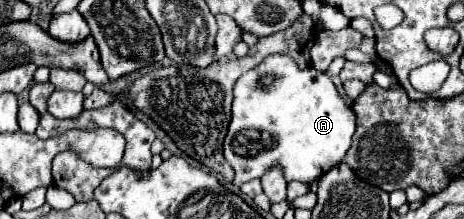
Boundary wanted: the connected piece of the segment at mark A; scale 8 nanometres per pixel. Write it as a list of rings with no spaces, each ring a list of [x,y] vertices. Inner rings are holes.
[[[272,55],[264,59],[258,69],[250,69],[244,73],[234,85],[234,103],[232,103],[232,121],[228,125],[228,133],[224,139],[224,157],[230,167],[236,171],[234,185],[242,185],[244,181],[262,177],[268,167],[274,163],[282,163],[286,181],[302,181],[312,183],[332,167],[340,163],[350,147],[350,139],[356,131],[356,121],[352,109],[342,101],[334,83],[326,73],[316,71],[314,67],[300,69],[290,57]],[[270,75],[272,83],[262,85],[262,77]]]

